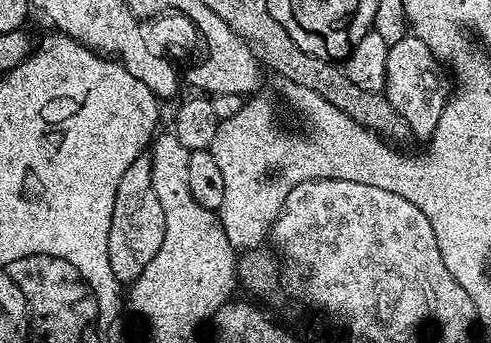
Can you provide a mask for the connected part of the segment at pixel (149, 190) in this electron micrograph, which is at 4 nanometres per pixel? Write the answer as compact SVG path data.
M141 156L125 168L113 200L113 220L109 224L109 268L113 268L115 279L120 284L134 284L141 272L145 272L149 260L157 256L157 248L161 248L164 238L165 211L153 190L151 159Z

